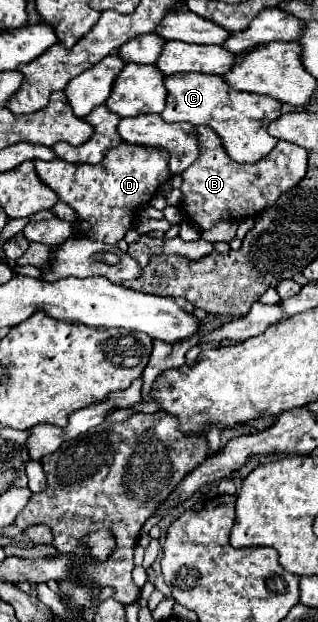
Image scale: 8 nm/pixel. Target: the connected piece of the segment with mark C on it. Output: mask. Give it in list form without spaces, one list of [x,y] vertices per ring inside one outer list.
[[[174,73],[164,79],[168,89],[166,109],[160,113],[164,121],[188,121],[192,125],[212,127],[224,143],[226,153],[238,163],[254,163],[262,159],[278,143],[276,137],[268,133],[268,125],[282,115],[282,103],[256,93],[236,91],[226,83],[224,77],[206,73]]]

